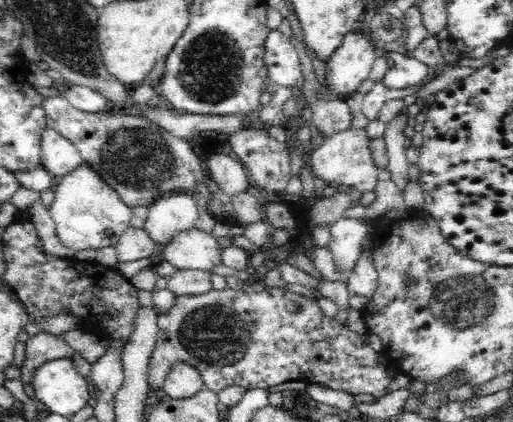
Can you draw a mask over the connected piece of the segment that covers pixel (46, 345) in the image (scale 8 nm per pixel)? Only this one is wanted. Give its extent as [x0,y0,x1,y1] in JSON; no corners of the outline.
[19,330,73,387]

